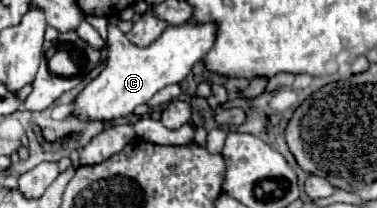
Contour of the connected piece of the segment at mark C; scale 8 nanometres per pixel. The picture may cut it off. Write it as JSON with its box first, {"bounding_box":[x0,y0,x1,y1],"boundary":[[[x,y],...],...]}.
{"bounding_box":[74,18,218,120],"boundary":[[[108,18],[108,44],[110,44],[110,48],[108,48],[106,68],[100,72],[98,78],[94,78],[80,92],[80,96],[76,98],[74,114],[78,118],[84,118],[84,120],[116,120],[116,118],[128,116],[130,112],[134,112],[134,108],[138,104],[146,104],[164,86],[182,82],[192,72],[194,64],[202,62],[204,56],[212,50],[216,36],[218,36],[218,24],[216,22],[184,22],[182,26],[168,26],[158,40],[154,40],[150,46],[140,48],[126,38],[126,34],[112,22],[112,18]]]}

